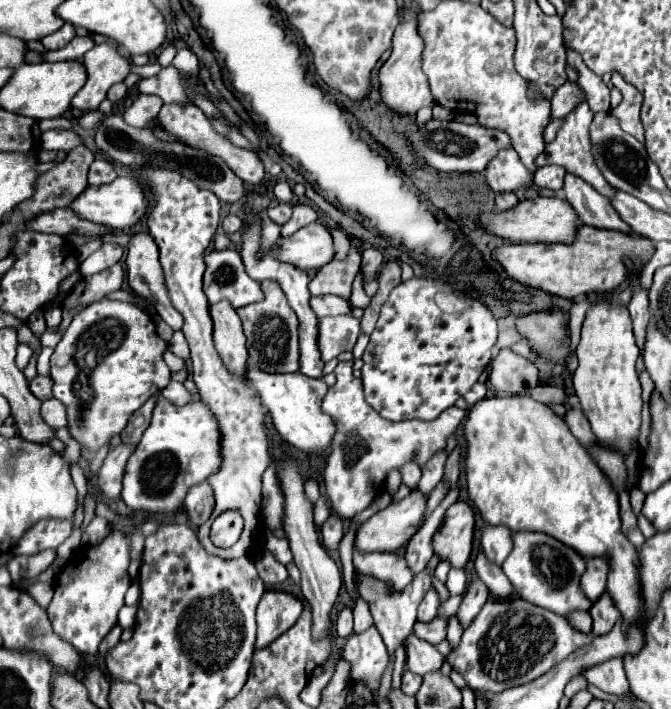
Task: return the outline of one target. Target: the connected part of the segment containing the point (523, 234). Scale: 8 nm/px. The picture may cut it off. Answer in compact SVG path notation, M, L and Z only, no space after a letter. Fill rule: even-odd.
M538 196L534 200L522 200L516 208L512 208L508 212L482 214L480 222L488 232L502 236L506 240L512 240L512 242L554 242L554 244L564 242L564 244L572 244L574 236L578 234L578 228L580 228L578 212L574 212L574 206L568 200L544 198L544 196Z

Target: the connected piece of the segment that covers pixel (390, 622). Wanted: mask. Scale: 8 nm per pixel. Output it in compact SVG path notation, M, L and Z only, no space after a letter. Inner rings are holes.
M434 554L432 560L428 562L428 568L420 574L414 576L414 580L404 588L404 592L398 592L396 588L392 588L388 582L384 580L374 580L372 576L362 576L358 572L358 592L360 592L360 598L364 602L368 602L370 606L370 612L372 612L372 618L374 618L374 626L378 628L386 648L388 648L388 654L394 656L394 650L404 642L404 638L412 632L412 626L416 622L416 610L418 610L418 604L422 602L422 596L430 590L430 576L428 572L436 568L436 564L440 562L438 555Z

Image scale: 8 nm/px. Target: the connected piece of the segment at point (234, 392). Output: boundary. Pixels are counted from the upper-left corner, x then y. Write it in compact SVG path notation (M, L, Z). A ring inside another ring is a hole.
M138 168L136 170L140 174L142 180L146 180L152 186L154 198L156 198L156 206L150 212L148 218L148 228L150 234L154 236L158 248L160 248L160 264L164 268L164 278L166 278L166 286L168 286L168 294L170 300L174 304L174 308L182 314L184 318L184 326L182 326L182 334L186 336L188 344L190 344L190 352L192 352L192 370L194 370L194 382L200 394L200 400L210 408L210 412L214 414L214 418L218 420L218 428L220 428L220 448L222 448L222 464L220 470L214 472L206 482L212 486L214 490L214 498L216 498L216 506L214 512L210 514L210 518L198 526L198 540L202 542L202 546L214 554L220 556L224 560L232 560L232 558L240 558L242 552L260 552L262 548L262 534L260 534L260 514L262 514L262 474L264 470L274 462L272 454L270 454L270 442L264 430L264 410L262 410L262 402L258 398L258 394L254 392L254 388L250 386L250 382L246 380L238 380L238 376L234 376L226 364L222 364L222 358L218 358L218 350L214 348L212 342L212 318L208 312L208 300L206 294L202 290L202 274L204 274L204 250L210 246L214 232L220 224L220 200L208 192L198 188L194 182L184 180L178 172L168 172L168 170L146 170L146 168ZM226 510L238 510L244 518L244 532L240 536L240 540L232 546L232 548L216 548L210 538L210 524L214 522L216 516L220 516Z

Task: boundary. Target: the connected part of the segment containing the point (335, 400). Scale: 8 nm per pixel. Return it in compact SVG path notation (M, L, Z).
M340 362L334 370L336 374L336 384L332 388L328 388L324 400L322 400L322 410L332 416L338 432L334 434L334 440L330 444L330 456L326 460L326 468L322 472L322 478L324 478L324 486L326 486L326 498L328 498L328 504L330 504L330 510L348 520L352 516L356 516L358 512L362 512L374 498L376 494L380 492L380 488L384 486L384 480L388 476L390 470L398 468L398 466L404 466L406 462L410 460L416 460L416 454L418 454L418 446L422 446L422 464L426 464L426 460L442 450L446 446L446 440L448 436L458 428L458 424L462 422L462 418L466 416L464 410L456 408L456 406L450 406L448 410L444 410L436 420L430 420L430 422L424 422L424 420L406 420L406 422L390 422L382 416L378 416L378 412L374 412L374 408L370 408L370 404L366 404L366 398L364 398L364 392L362 392L362 382L358 378L354 378L352 374L352 366L354 362Z

